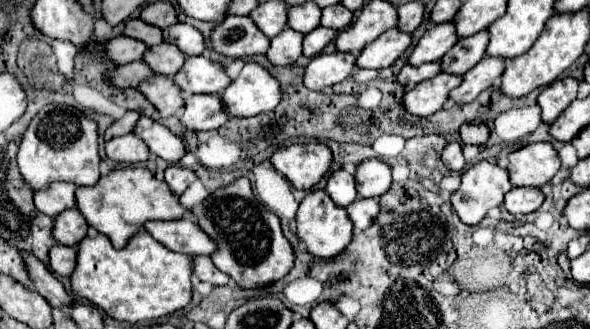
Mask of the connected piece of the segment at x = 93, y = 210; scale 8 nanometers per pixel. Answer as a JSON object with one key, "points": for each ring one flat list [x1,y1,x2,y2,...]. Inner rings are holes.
{"points":[[118,168,112,170,106,178,100,178,96,186,78,188,76,204,86,222,96,228,100,234,108,236,114,248,124,248,128,240,142,230,148,220,178,220,190,210,184,208,168,188,166,182,160,182,146,168]]}

